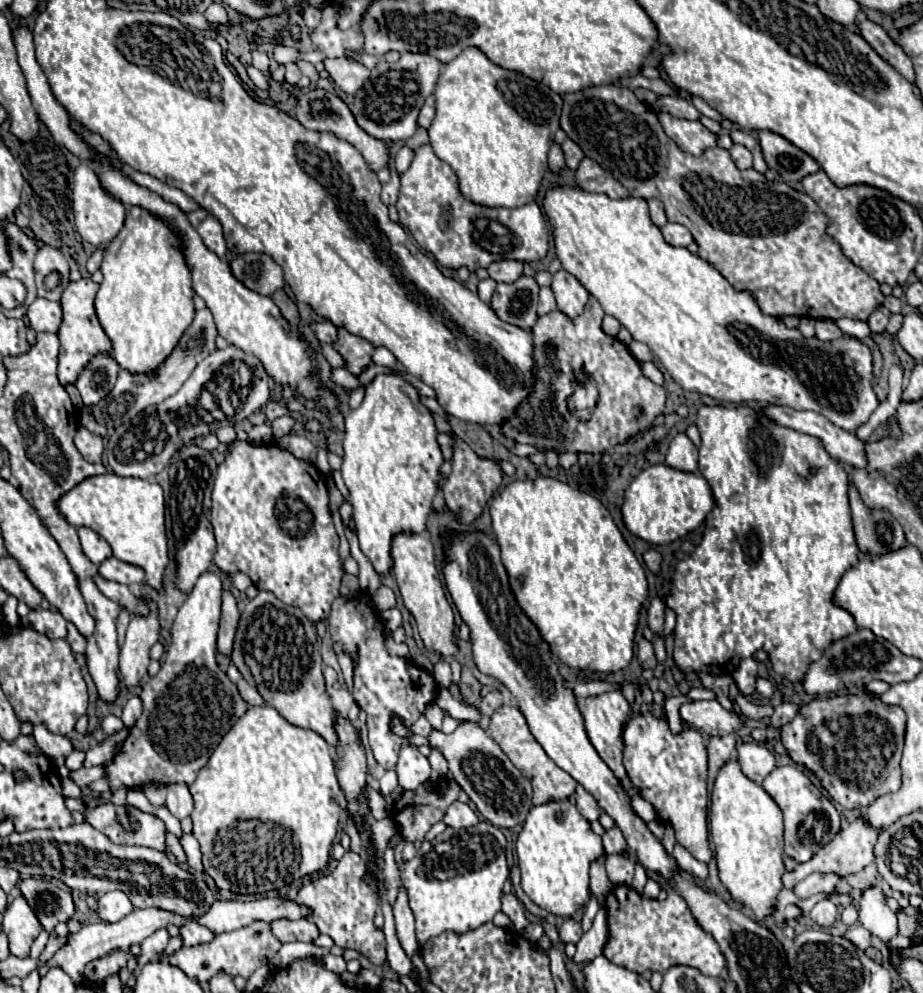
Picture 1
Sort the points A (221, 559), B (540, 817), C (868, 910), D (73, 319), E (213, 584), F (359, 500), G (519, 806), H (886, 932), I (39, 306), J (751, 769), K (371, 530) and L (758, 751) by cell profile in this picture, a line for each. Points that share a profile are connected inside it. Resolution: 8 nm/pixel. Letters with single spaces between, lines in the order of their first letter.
A
B
C H
D
E
F K
G
I
J L

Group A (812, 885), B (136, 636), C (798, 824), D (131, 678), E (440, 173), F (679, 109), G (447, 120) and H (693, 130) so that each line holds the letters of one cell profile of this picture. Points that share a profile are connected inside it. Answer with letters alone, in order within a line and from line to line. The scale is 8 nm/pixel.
A
B D
C
E
F
G
H

